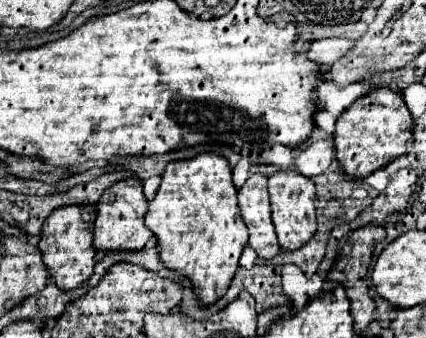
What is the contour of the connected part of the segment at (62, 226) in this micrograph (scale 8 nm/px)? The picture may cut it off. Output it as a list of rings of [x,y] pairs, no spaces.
[[[71,204],[67,208],[57,208],[49,218],[47,224],[43,224],[41,230],[41,240],[39,240],[39,250],[43,254],[43,262],[59,288],[69,290],[79,286],[81,282],[89,280],[95,268],[95,254],[97,250],[93,248],[93,220],[95,220],[95,210],[91,204]]]

